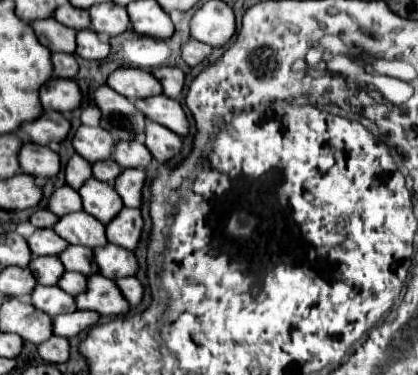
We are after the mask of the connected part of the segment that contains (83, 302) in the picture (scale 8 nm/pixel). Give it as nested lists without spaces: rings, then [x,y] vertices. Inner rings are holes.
[[[104,275],[88,277],[88,289],[76,297],[76,303],[78,309],[90,309],[104,317],[120,317],[130,311],[130,303],[120,295],[116,281]]]

